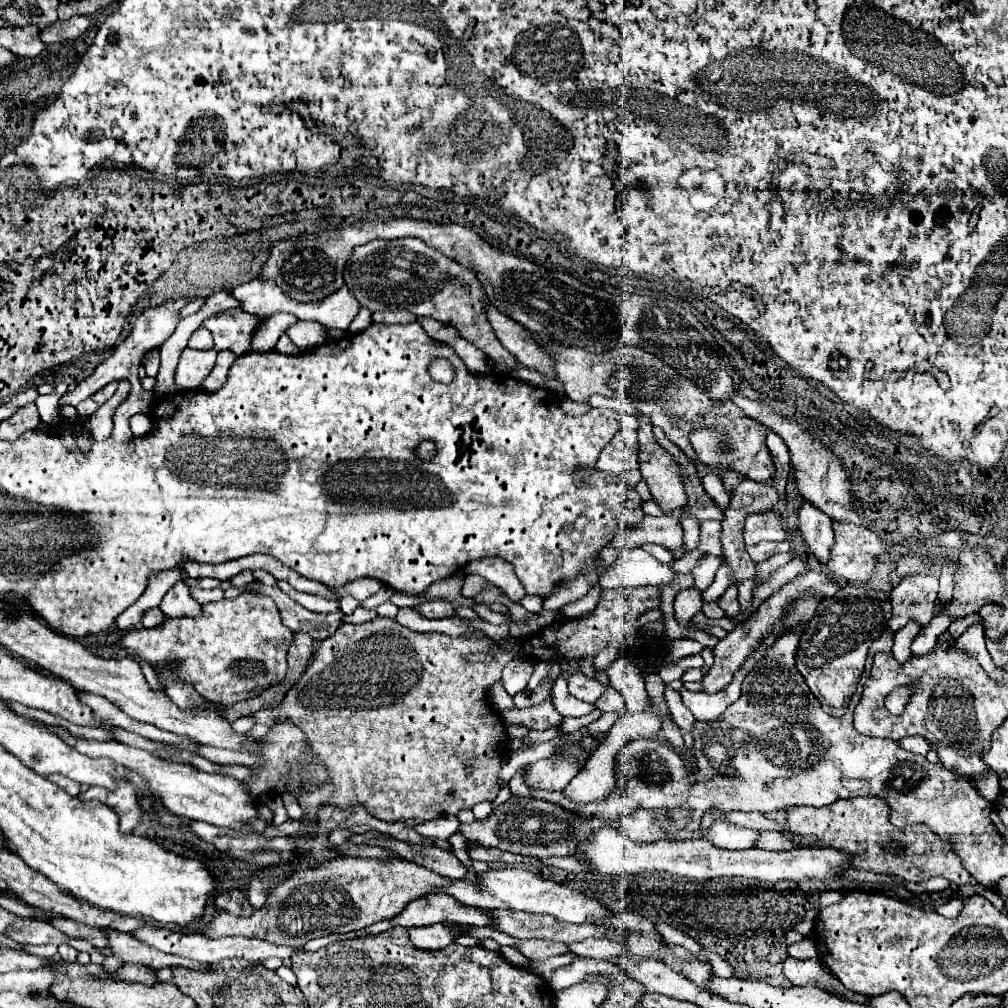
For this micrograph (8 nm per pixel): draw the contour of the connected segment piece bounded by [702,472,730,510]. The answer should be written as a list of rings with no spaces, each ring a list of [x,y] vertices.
[[[710,472],[710,474],[702,476],[702,486],[704,486],[706,494],[708,494],[708,496],[710,496],[710,498],[712,498],[712,500],[722,508],[722,510],[728,506],[730,496],[728,496],[726,488],[722,486],[722,480],[718,480],[714,472]]]

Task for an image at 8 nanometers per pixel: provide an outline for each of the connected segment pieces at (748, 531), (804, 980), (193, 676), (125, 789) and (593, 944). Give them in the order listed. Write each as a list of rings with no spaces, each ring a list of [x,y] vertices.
[[[772,510],[760,514],[748,514],[744,520],[744,542],[750,546],[762,540],[782,542],[788,538],[790,538],[790,528]]]
[[[786,958],[784,962],[784,976],[794,984],[794,986],[808,986],[814,984],[818,988],[824,988],[826,992],[834,992],[846,1000],[852,1002],[862,1002],[866,1004],[868,998],[854,994],[852,990],[846,990],[838,978],[834,978],[830,974],[830,970],[826,970],[826,966],[822,966],[822,962],[818,958],[810,958],[810,960],[796,960],[796,958]]]
[[[242,592],[236,598],[202,604],[202,614],[198,618],[166,618],[154,628],[134,628],[118,642],[118,646],[132,654],[132,658],[152,666],[162,686],[176,680],[192,684],[194,690],[214,706],[232,706],[242,700],[242,694],[252,698],[278,684],[286,676],[286,654],[290,644],[292,632],[282,624],[276,604],[268,596],[256,592]]]
[[[120,782],[118,790],[114,790],[114,792],[94,786],[94,788],[86,790],[84,794],[80,794],[80,798],[96,798],[102,804],[106,804],[108,808],[112,808],[120,818],[120,830],[126,834],[130,834],[134,830],[134,826],[138,824],[138,820],[142,816],[134,786],[130,786],[128,782]]]
[[[582,940],[578,944],[570,944],[568,946],[570,952],[578,954],[578,956],[586,956],[592,960],[608,960],[614,962],[614,958],[618,958],[618,954],[628,954],[626,946],[622,946],[620,942],[610,942],[610,940]]]

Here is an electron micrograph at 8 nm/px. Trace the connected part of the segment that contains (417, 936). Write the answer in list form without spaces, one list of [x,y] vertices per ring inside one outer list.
[[[438,924],[438,926],[428,926],[428,928],[410,928],[410,940],[416,948],[422,950],[438,950],[438,948],[446,948],[448,944],[456,942],[456,938],[464,936],[468,930],[458,930],[458,926],[450,928],[446,924]]]

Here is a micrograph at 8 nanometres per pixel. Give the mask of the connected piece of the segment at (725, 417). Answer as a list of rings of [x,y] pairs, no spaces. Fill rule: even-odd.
[[[726,402],[718,408],[706,408],[700,412],[700,418],[704,420],[702,430],[696,430],[690,434],[690,446],[696,452],[696,458],[690,462],[702,462],[704,466],[714,466],[716,470],[734,470],[738,474],[744,474],[744,478],[754,482],[770,482],[774,474],[774,464],[770,458],[770,450],[766,446],[766,428],[758,420],[746,416],[736,404]]]

